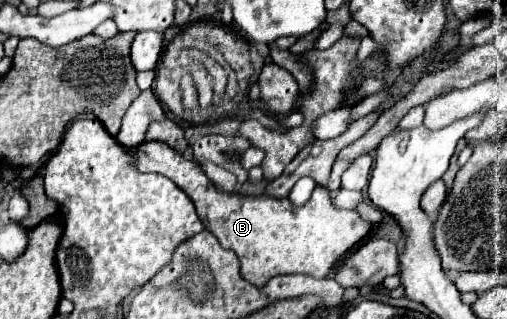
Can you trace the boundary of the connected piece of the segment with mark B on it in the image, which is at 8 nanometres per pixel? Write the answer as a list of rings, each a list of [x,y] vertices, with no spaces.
[[[144,142],[138,148],[130,150],[136,156],[136,164],[140,172],[158,172],[168,176],[186,196],[194,202],[198,218],[202,220],[204,228],[212,232],[218,242],[224,248],[230,248],[236,252],[240,260],[240,274],[244,280],[248,280],[254,286],[264,286],[270,278],[280,276],[280,274],[306,274],[314,278],[326,278],[338,264],[338,260],[362,238],[366,238],[372,230],[372,224],[362,220],[356,210],[344,212],[336,210],[330,202],[330,192],[322,186],[316,186],[312,198],[302,206],[296,208],[288,198],[282,200],[272,200],[272,198],[248,198],[248,196],[238,196],[238,194],[226,194],[220,192],[212,182],[206,186],[206,174],[194,160],[186,160],[182,154],[174,152],[170,146],[160,144],[160,142]]]

